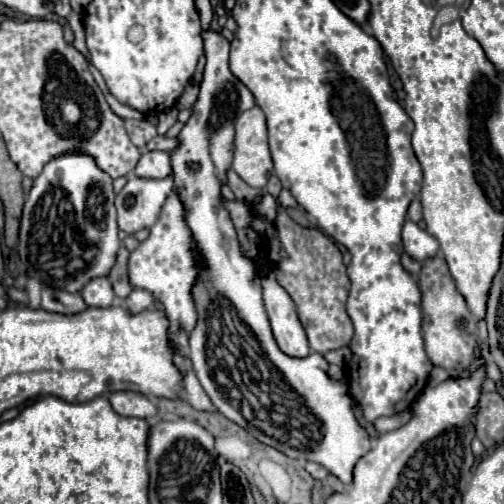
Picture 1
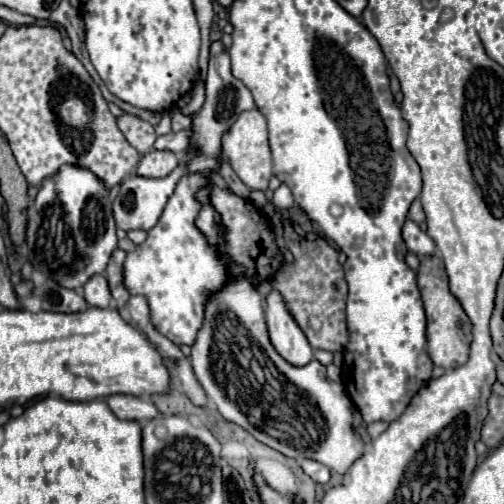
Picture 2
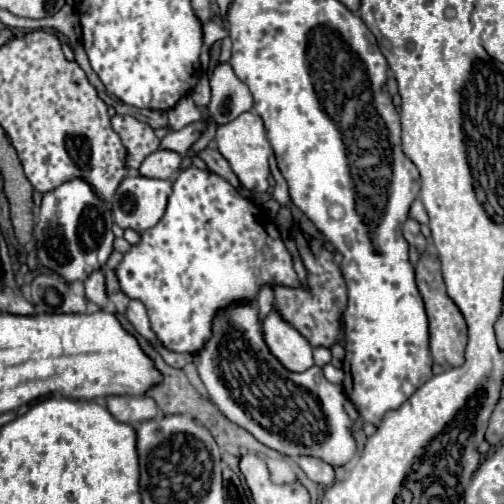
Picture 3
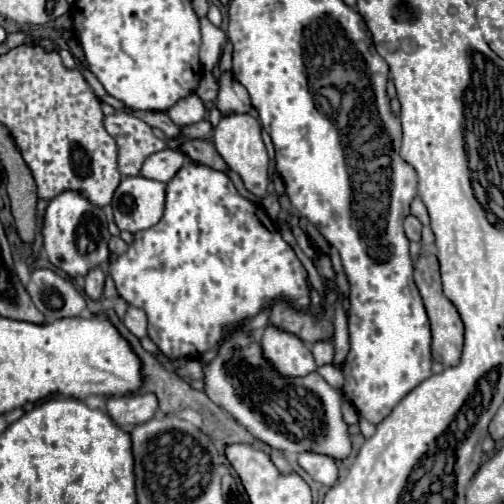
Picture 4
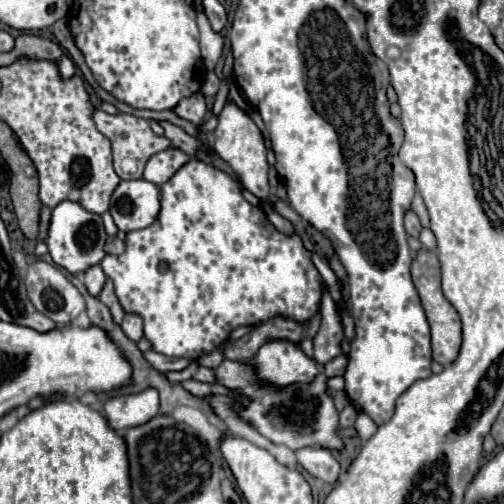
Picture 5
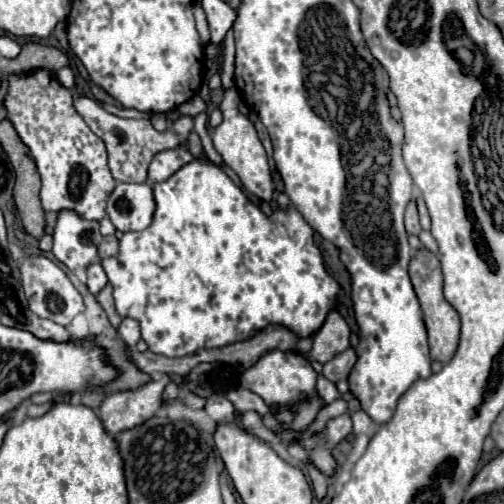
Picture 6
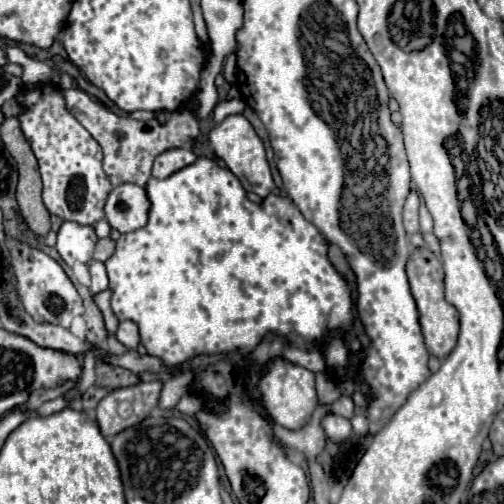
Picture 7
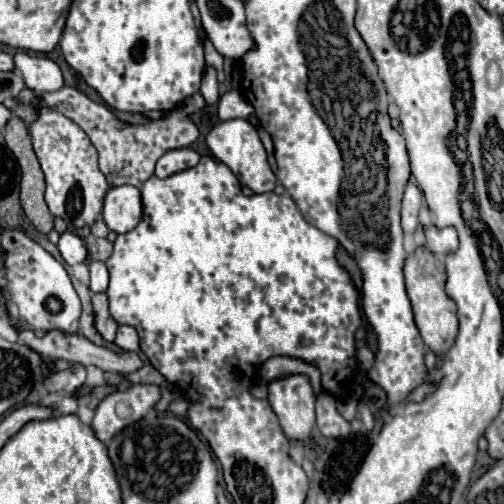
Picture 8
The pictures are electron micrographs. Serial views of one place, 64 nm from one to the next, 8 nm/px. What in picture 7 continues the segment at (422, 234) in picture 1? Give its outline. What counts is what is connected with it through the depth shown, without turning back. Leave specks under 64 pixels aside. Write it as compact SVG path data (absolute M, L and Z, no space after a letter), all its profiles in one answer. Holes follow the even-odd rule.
M410 190L406 204L404 204L404 228L408 234L418 232L418 206L420 206L420 196L416 190Z

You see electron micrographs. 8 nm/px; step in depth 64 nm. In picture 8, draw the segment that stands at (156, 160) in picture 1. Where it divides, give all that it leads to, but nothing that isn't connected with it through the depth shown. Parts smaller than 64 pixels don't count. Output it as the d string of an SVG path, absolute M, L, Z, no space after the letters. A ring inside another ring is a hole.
M178 148L178 150L168 150L156 164L156 176L158 178L168 178L176 172L194 168L200 162L200 154L190 150L190 148Z

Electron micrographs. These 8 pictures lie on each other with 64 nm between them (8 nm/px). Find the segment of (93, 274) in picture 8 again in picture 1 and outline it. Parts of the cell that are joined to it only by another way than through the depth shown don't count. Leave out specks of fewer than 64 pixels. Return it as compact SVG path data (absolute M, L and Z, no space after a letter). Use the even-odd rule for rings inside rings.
M94 278L90 280L84 288L82 288L82 298L88 306L98 306L98 308L106 308L112 304L114 300L114 292L112 292L112 284L108 278Z

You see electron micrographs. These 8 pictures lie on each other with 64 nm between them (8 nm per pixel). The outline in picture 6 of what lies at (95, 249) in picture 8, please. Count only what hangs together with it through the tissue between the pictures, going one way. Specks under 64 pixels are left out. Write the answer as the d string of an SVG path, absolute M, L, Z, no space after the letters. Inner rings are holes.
M106 236L98 248L98 258L104 260L108 256L116 256L118 254L118 240L116 236Z

